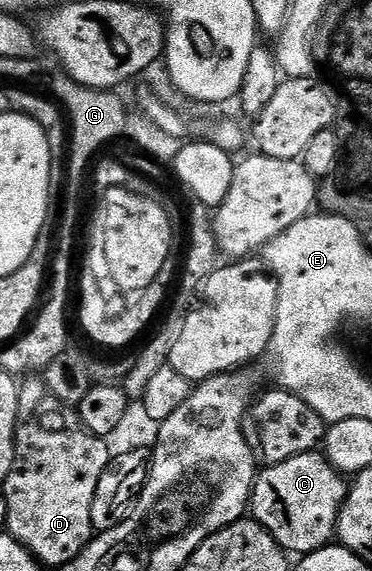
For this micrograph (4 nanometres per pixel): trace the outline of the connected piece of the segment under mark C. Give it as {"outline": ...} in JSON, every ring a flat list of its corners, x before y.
{"outline":[[321,452,301,453,292,459,284,459,284,463,266,465,259,472,254,478,254,490,250,492,248,509,253,520,259,521,287,554,305,555,314,553,335,540,338,512,342,510,342,504,346,502,347,492,347,478,336,472]]}

